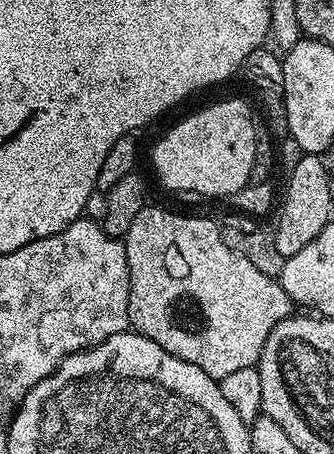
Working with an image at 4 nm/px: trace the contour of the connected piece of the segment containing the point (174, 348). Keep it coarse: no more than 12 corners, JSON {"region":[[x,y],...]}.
{"region":[[146,205],[130,328],[219,381],[294,314],[220,226]]}

